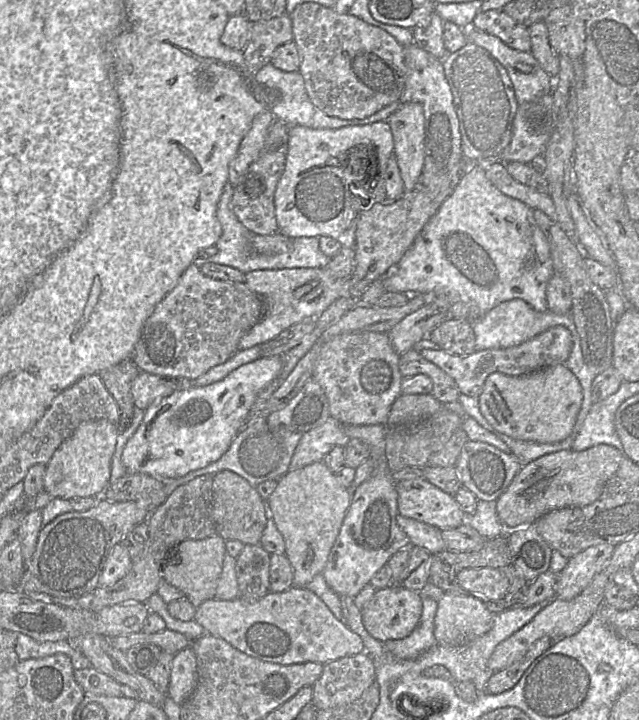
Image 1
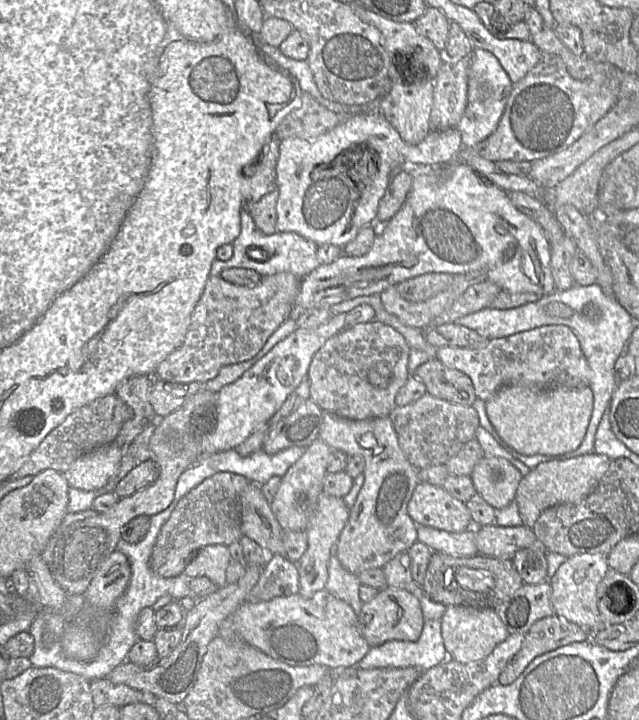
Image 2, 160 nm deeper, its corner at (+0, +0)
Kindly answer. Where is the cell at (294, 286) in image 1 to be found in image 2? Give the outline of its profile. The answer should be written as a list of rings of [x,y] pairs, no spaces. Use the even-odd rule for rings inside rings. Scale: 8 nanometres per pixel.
[[[454,160],[443,164],[417,164],[408,165],[408,170],[412,176],[411,189],[397,213],[387,223],[380,224],[380,228],[373,241],[370,250],[358,257],[341,254],[331,264],[321,264],[310,274],[300,281],[299,293],[296,297],[295,304],[290,314],[290,318],[297,320],[300,313],[310,308],[330,308],[343,301],[350,300],[359,296],[369,296],[381,294],[385,289],[392,285],[412,277],[416,277],[429,272],[443,272],[449,274],[465,274],[473,271],[485,271],[486,280],[495,283],[501,291],[509,293],[533,293],[538,296],[546,296],[555,290],[554,279],[551,272],[551,245],[542,227],[532,218],[519,211],[511,202],[506,191],[487,181],[482,175],[477,173],[468,164]]]

